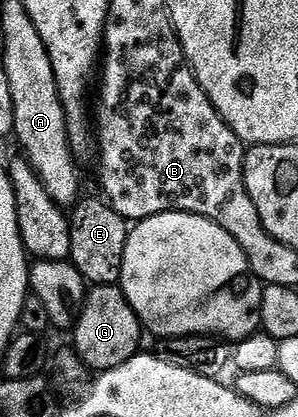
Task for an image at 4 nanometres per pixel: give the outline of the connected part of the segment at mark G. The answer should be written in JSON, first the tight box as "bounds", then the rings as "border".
{"bounds":[73,285,145,372],"border":[[[95,285],[87,292],[83,312],[73,328],[73,350],[92,372],[108,371],[129,361],[140,350],[139,338],[145,335],[137,313],[115,285]]]}

